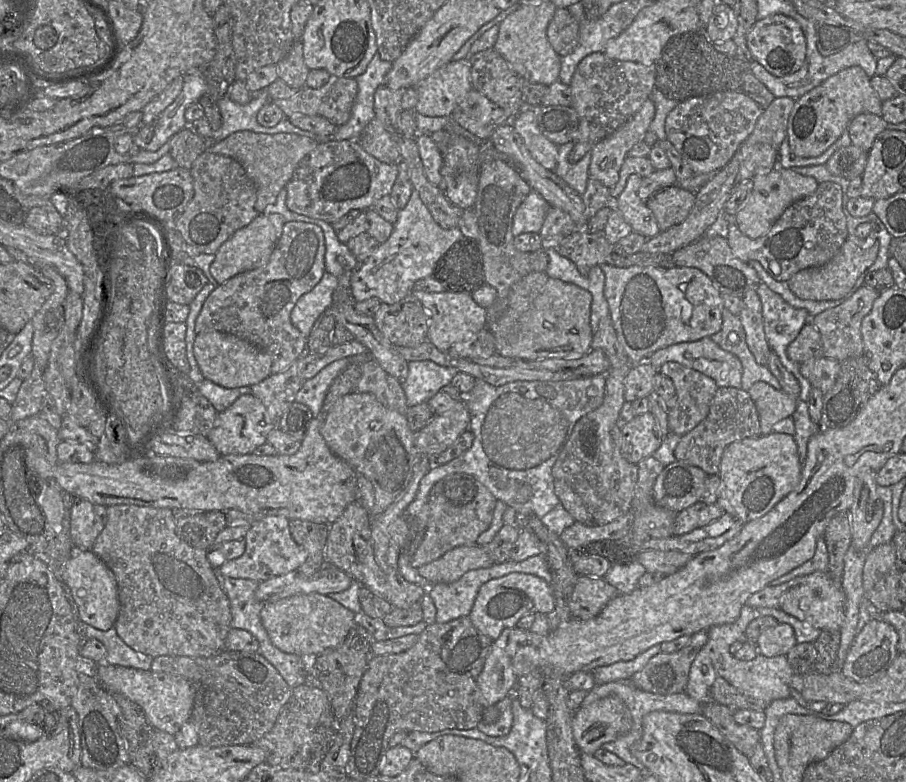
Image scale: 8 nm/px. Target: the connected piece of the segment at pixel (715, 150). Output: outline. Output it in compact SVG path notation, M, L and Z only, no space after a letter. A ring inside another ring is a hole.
M718 91L680 102L667 116L667 138L695 174L722 169L752 133L763 109L742 91Z

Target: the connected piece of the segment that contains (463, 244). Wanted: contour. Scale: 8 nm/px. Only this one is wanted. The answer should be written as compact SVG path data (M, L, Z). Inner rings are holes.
M457 241L437 261L431 276L451 292L472 293L483 284L482 254L476 241Z

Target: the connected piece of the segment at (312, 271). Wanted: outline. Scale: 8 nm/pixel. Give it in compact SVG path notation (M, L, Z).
M286 222L265 266L230 278L208 296L195 321L196 334L211 330L232 334L270 354L271 374L286 371L307 350L307 338L292 324L290 314L297 300L326 272L325 251L324 233L318 225Z

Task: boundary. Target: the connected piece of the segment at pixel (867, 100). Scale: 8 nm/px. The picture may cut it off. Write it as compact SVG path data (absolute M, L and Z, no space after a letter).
M860 66L845 68L795 100L787 126L790 150L798 157L817 157L836 142L854 117L862 113L881 115L881 107L865 71Z

